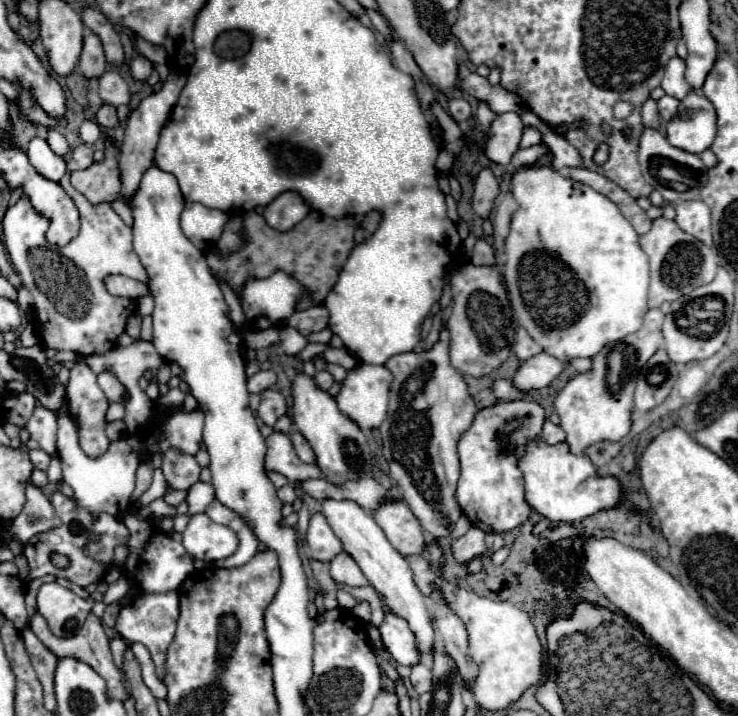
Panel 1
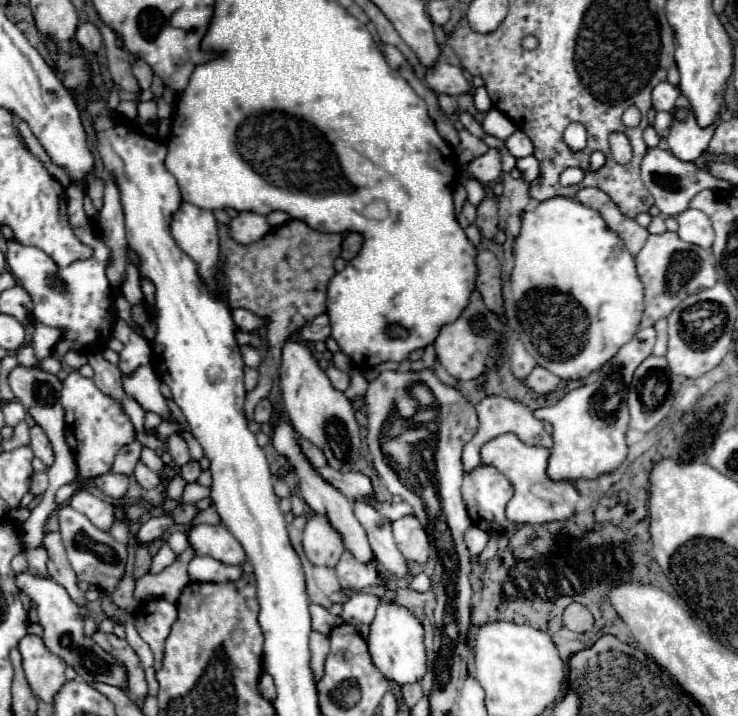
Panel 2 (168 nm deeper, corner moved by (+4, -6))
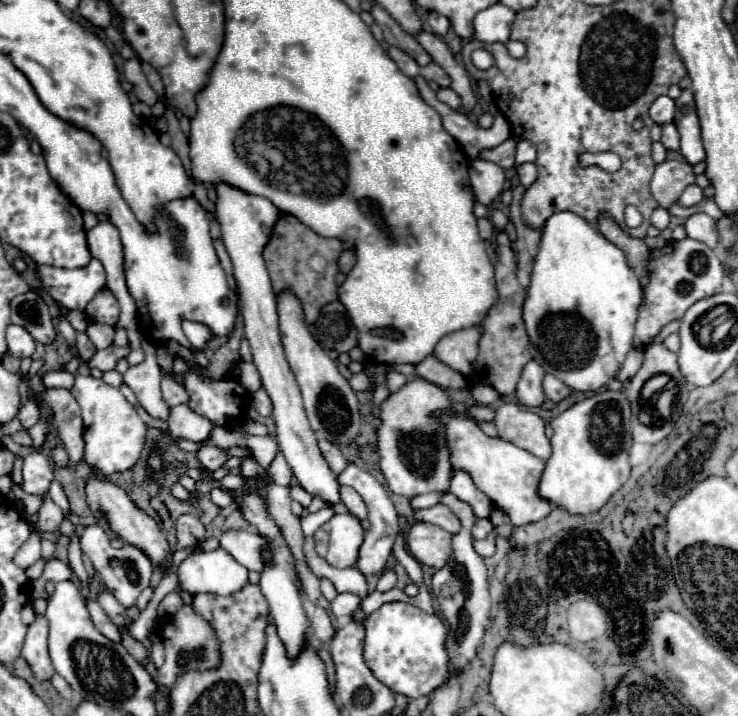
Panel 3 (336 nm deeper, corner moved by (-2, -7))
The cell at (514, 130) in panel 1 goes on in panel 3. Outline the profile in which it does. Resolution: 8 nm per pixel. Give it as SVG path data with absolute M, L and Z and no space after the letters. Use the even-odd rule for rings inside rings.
M475 159L469 167L469 179L471 179L471 187L477 195L477 199L483 205L489 205L503 191L505 173L497 163L491 163L485 159Z

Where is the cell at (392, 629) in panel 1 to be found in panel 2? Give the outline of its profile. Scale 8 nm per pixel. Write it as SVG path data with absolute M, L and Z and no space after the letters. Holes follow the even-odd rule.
M381 602L373 622L369 624L369 638L367 638L371 662L375 668L391 682L413 684L421 682L427 672L427 652L423 644L423 626L421 622L397 602Z

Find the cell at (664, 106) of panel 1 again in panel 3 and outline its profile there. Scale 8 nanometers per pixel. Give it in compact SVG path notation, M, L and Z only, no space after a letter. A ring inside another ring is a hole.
M665 123L665 125L663 125L661 143L663 143L667 149L679 149L679 133L677 133L677 127L675 127L673 123Z

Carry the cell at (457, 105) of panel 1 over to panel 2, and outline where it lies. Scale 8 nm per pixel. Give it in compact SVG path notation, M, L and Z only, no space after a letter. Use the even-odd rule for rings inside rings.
M441 94L439 96L439 106L441 106L441 110L447 116L451 116L451 114L457 112L457 98L455 96L447 96L447 94Z

